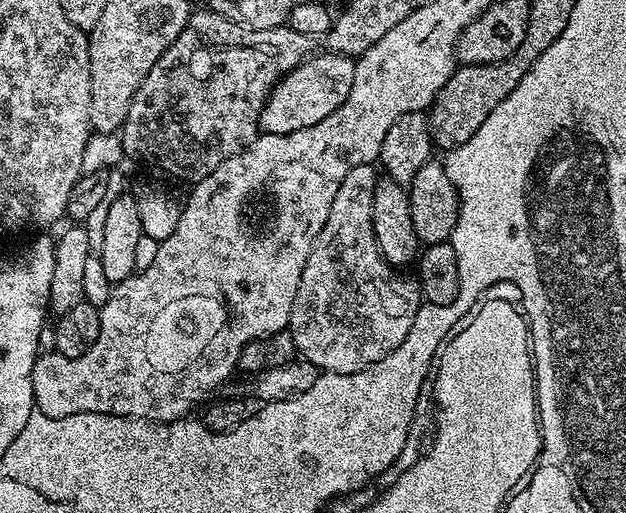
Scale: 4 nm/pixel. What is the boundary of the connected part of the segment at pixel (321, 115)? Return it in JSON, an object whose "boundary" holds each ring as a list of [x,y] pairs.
{"boundary":[[[324,53],[306,57],[290,74],[277,81],[261,113],[264,133],[290,134],[306,130],[311,124],[319,124],[319,120],[327,120],[327,116],[347,100],[347,92],[351,92],[351,84],[355,84],[356,61],[347,54]]]}

